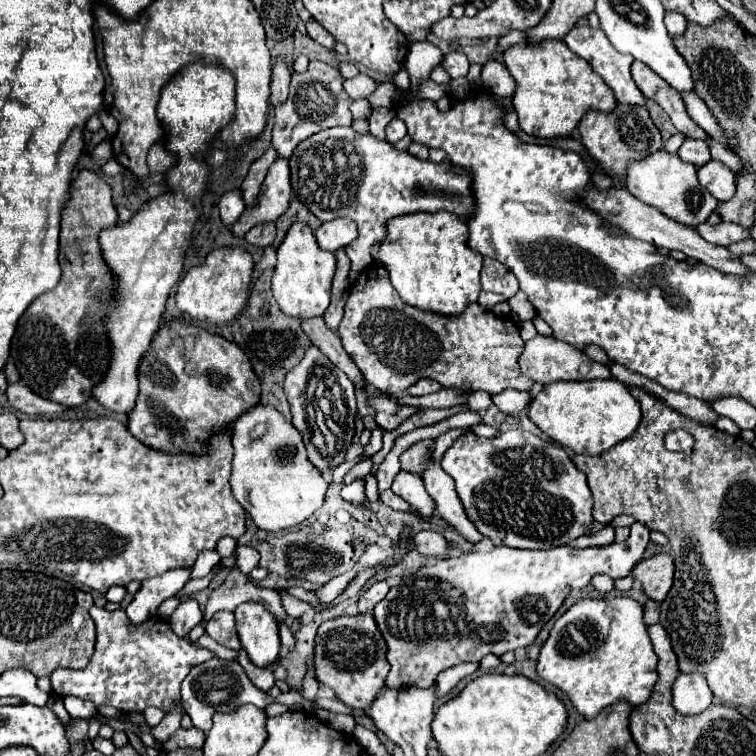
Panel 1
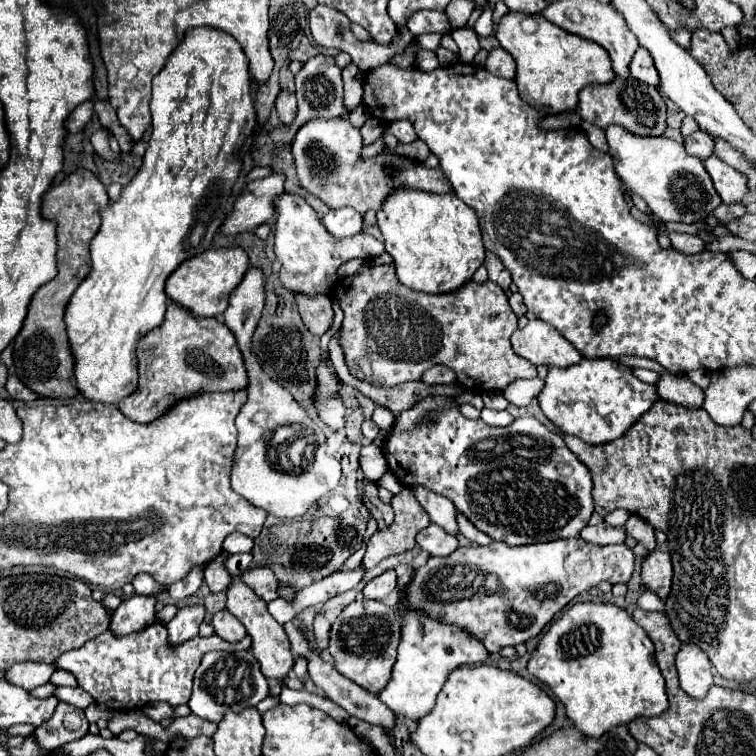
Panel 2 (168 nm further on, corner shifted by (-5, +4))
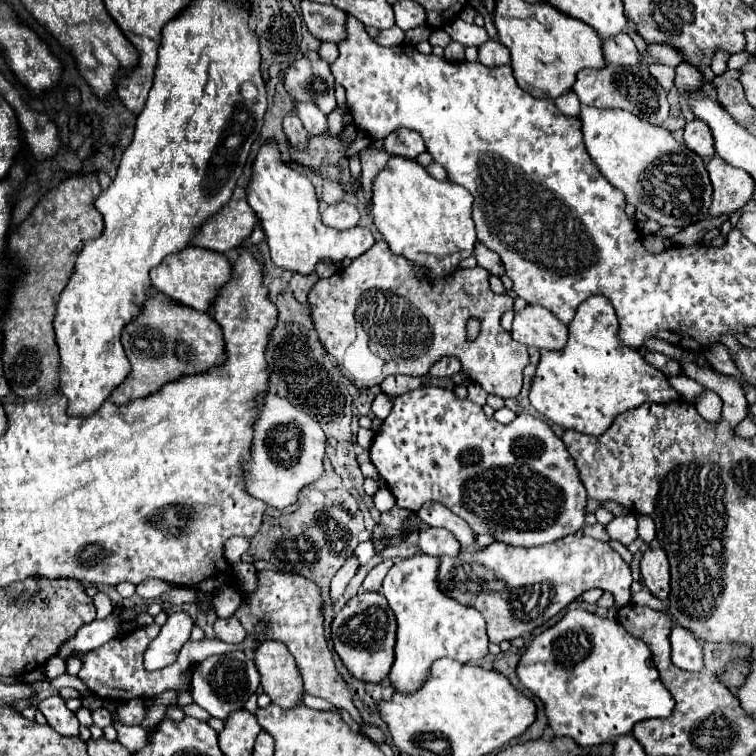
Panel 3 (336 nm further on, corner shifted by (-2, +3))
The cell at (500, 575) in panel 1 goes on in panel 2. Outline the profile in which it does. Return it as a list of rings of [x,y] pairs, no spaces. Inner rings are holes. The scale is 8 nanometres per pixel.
[[[580,537],[572,539],[558,539],[550,543],[534,543],[522,547],[508,547],[506,543],[490,543],[486,547],[458,547],[448,557],[430,557],[428,563],[416,569],[412,583],[406,589],[404,605],[410,609],[420,609],[432,613],[432,617],[440,617],[440,621],[456,623],[466,627],[478,639],[482,639],[484,647],[490,653],[498,653],[506,645],[526,643],[528,639],[536,637],[552,617],[562,611],[576,595],[596,587],[600,581],[610,583],[628,583],[634,571],[634,553],[624,543],[622,545],[594,545]],[[482,569],[486,575],[478,575]],[[492,575],[496,577],[500,589],[492,593]]]

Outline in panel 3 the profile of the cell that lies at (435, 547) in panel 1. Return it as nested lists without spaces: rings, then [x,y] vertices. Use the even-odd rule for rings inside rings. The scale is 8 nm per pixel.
[[[423,528],[419,532],[419,550],[429,556],[457,556],[461,544],[445,528]]]

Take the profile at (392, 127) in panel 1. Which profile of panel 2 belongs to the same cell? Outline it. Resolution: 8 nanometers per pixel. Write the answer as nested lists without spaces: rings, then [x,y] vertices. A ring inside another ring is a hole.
[[[394,121],[394,123],[388,123],[386,127],[388,133],[392,133],[400,143],[412,143],[416,141],[416,133],[414,133],[414,127],[408,123],[408,121]]]

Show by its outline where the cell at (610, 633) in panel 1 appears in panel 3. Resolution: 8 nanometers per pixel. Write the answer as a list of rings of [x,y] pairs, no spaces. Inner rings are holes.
[[[583,608],[569,610],[555,626],[541,632],[525,650],[517,664],[519,682],[539,696],[555,736],[571,736],[579,746],[595,746],[629,734],[635,722],[649,718],[665,718],[673,712],[675,700],[661,684],[653,666],[651,650],[645,642],[631,636],[617,620],[601,618]]]

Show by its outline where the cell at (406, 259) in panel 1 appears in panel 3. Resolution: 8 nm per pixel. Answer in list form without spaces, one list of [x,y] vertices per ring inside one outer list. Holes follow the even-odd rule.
[[[391,156],[373,180],[371,216],[391,252],[409,260],[429,282],[445,280],[459,270],[461,260],[473,256],[477,244],[471,220],[473,196],[453,184],[431,178],[421,164],[403,156]]]

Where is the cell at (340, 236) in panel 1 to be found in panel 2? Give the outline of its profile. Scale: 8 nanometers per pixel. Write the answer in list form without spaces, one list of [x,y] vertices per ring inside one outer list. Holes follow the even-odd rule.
[[[350,207],[328,211],[322,223],[334,237],[352,237],[362,231],[362,215]]]

